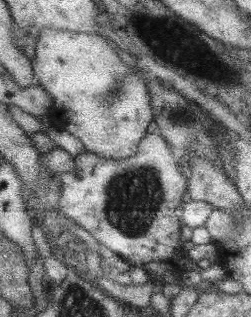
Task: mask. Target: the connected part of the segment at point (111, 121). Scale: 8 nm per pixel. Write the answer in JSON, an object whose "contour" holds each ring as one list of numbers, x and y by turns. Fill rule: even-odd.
{"contour":[[42,28,35,40,34,54,30,58,36,84,49,95,49,117,57,128,72,134,85,146,85,151,117,160,133,156,137,145,151,122,150,94,143,79,123,62,106,40,96,34,63,29]]}

